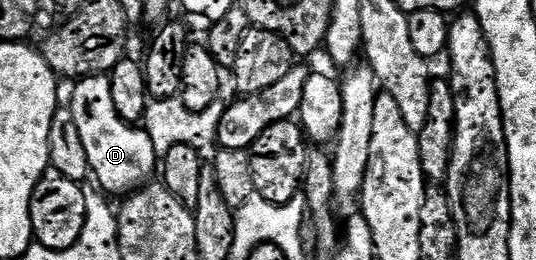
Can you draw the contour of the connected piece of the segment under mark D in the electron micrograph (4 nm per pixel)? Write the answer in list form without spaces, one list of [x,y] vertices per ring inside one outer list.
[[[107,75],[85,76],[73,85],[72,102],[68,107],[79,127],[84,152],[88,157],[93,177],[99,189],[107,195],[124,196],[143,187],[150,175],[155,175],[160,158],[152,146],[152,138],[145,127],[129,125],[116,114],[113,105],[111,82]]]

